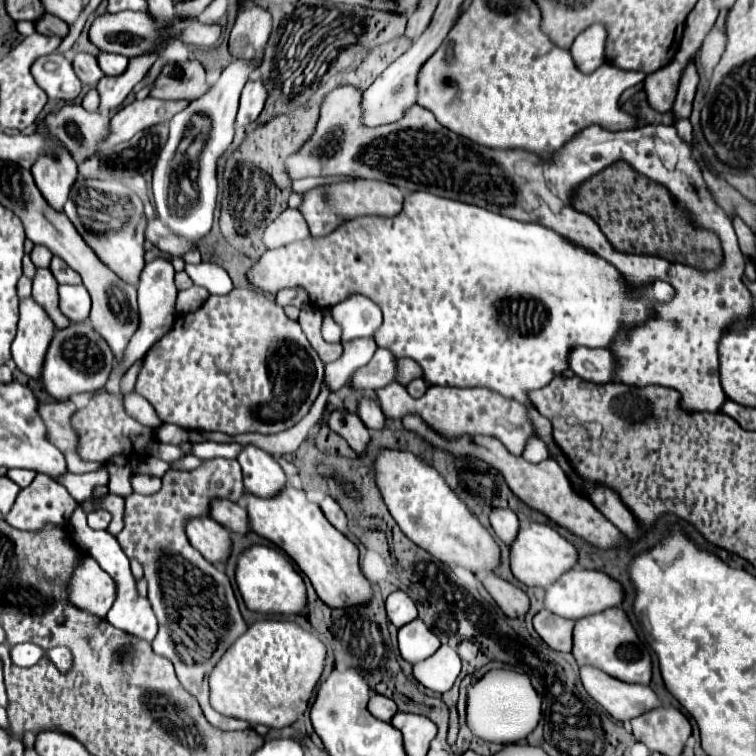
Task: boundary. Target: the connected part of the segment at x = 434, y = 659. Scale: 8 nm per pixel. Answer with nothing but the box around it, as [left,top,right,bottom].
[414,646,460,692]

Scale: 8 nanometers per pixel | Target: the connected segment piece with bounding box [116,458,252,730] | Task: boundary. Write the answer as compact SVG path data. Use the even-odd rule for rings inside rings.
M210 458L190 472L168 470L162 476L162 488L150 496L132 492L126 496L124 528L116 536L124 554L138 560L148 580L148 598L160 620L158 634L152 642L156 654L168 658L182 686L196 696L206 720L220 730L252 728L246 720L236 720L216 712L208 702L208 674L220 660L222 652L246 632L246 622L238 610L234 590L228 576L192 548L184 534L184 520L206 514L206 506L214 496L238 502L244 492L242 470L238 460Z

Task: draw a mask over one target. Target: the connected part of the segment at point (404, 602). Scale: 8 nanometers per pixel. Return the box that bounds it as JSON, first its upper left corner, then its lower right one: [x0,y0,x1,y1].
[386,590,418,628]

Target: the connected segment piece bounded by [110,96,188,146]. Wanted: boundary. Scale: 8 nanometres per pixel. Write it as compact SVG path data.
M150 96L124 106L120 112L116 112L112 116L114 140L110 140L110 146L130 140L136 132L140 132L144 128L172 120L172 116L178 114L184 106L188 106L188 104L168 102L168 100L162 102L162 100L150 98Z

